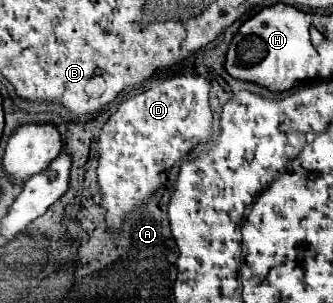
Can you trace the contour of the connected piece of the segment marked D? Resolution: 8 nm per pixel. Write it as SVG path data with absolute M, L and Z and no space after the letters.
M174 74L166 80L162 80L156 88L122 102L118 110L106 120L100 132L100 166L98 166L98 184L102 202L100 206L106 208L106 224L112 230L118 230L124 222L124 216L144 204L156 188L166 182L168 170L182 158L182 154L188 154L194 146L206 142L212 136L212 112L208 104L208 90L210 84L200 74Z

